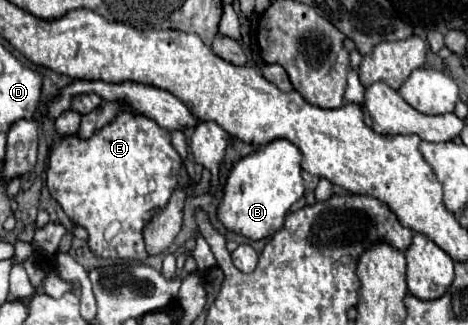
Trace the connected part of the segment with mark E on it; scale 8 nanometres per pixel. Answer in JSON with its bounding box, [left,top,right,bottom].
[47,110,181,262]

